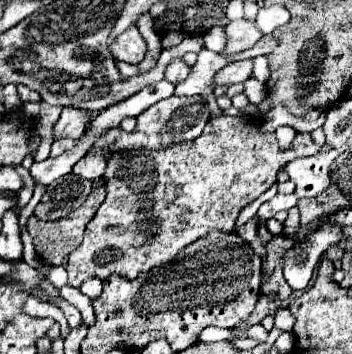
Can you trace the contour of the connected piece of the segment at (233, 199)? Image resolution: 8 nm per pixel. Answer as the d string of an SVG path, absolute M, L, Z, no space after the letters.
M220 116L220 118L210 118L208 120L208 126L206 130L200 134L200 138L196 140L190 140L186 144L176 144L176 146L170 146L166 150L134 150L132 154L134 156L146 156L146 162L128 162L128 154L122 152L122 154L116 154L116 156L110 156L108 158L108 166L106 166L106 172L104 172L104 180L106 180L106 200L102 202L102 206L98 208L96 216L90 220L90 224L86 226L86 232L84 232L84 240L82 244L68 256L68 286L74 286L74 288L80 288L82 282L86 282L88 278L100 278L100 280L106 280L108 276L112 274L120 274L122 278L128 278L128 280L134 280L138 278L140 274L152 270L154 266L162 266L166 262L170 262L172 258L176 258L188 244L196 242L198 238L214 232L214 230L224 230L224 232L232 232L234 226L236 226L236 218L240 216L240 212L244 210L244 206L248 206L250 202L254 202L260 194L264 194L274 182L276 182L276 174L282 166L286 166L290 160L296 160L300 156L312 156L316 154L320 148L312 142L310 134L298 134L290 146L290 150L282 152L276 144L276 136L274 134L262 134L258 132L258 120L250 120L250 122L240 122L238 118L232 118L232 116Z

